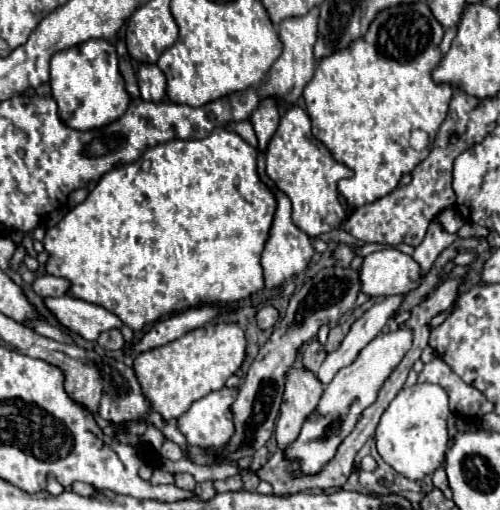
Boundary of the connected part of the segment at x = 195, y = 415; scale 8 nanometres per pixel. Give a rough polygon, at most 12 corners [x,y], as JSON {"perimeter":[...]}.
{"perimeter":[[221,387],[177,419],[187,443],[225,449],[237,389]]}

